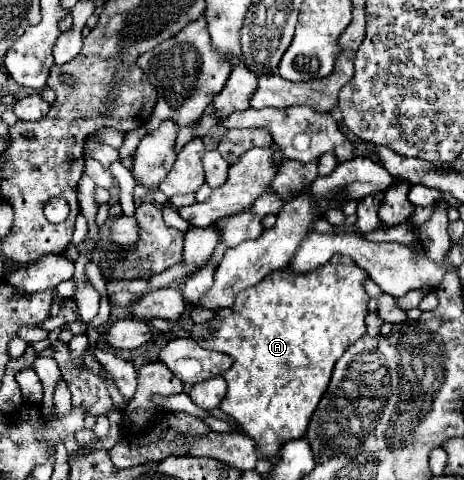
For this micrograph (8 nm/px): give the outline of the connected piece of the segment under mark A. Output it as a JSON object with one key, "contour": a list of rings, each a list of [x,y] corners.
{"contour":[[[334,254],[324,266],[304,274],[292,272],[290,268],[276,270],[256,286],[242,290],[234,306],[218,310],[212,322],[194,326],[194,332],[206,332],[206,336],[196,338],[202,348],[226,352],[234,358],[234,366],[222,374],[228,382],[228,392],[220,408],[240,424],[244,434],[254,438],[258,450],[266,458],[278,454],[284,442],[304,436],[310,416],[328,388],[336,360],[350,344],[366,334],[364,318],[368,314],[370,300],[364,290],[366,278],[368,274],[364,274],[352,258],[338,254]]]}

